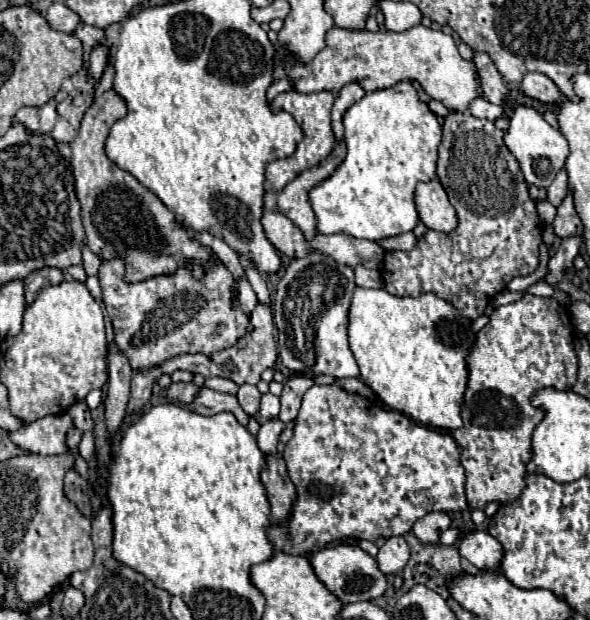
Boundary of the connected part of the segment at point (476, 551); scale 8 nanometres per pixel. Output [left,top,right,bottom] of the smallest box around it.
[459,531,503,569]

